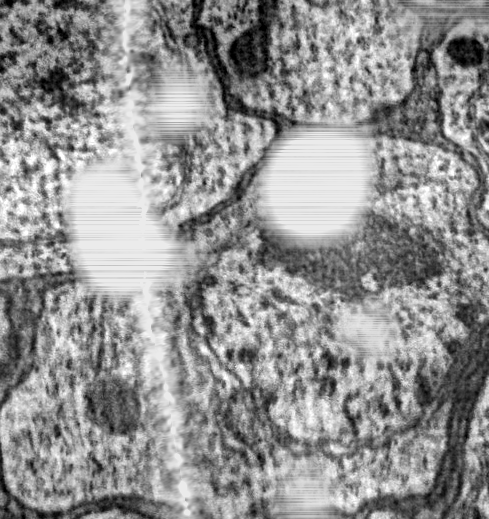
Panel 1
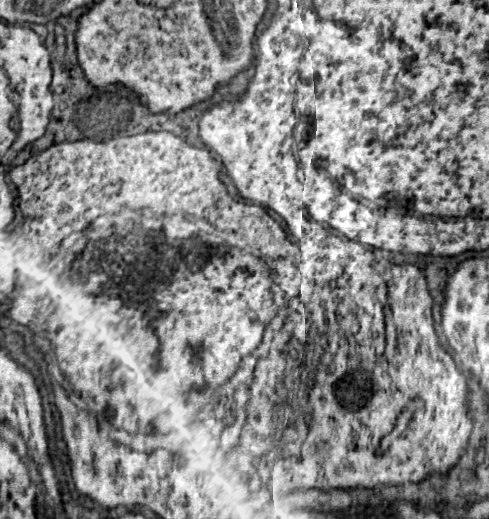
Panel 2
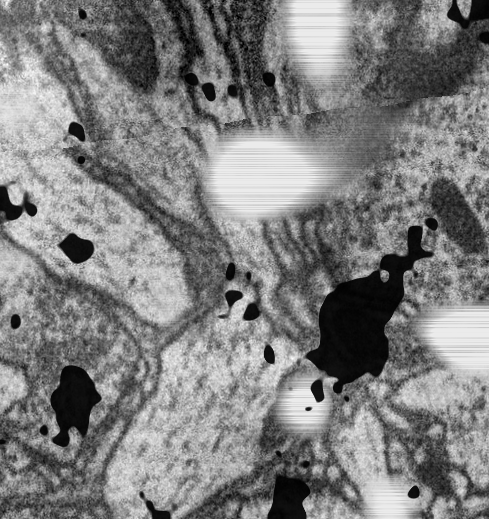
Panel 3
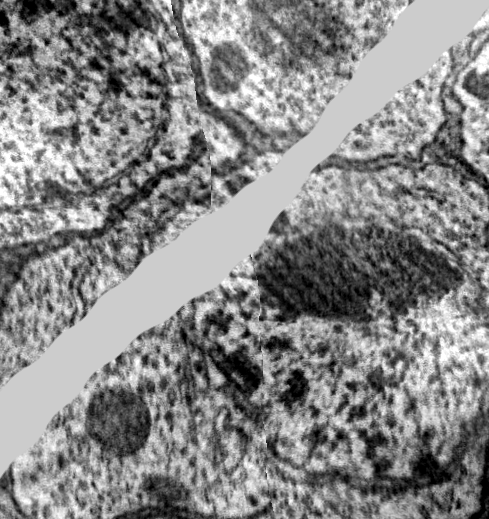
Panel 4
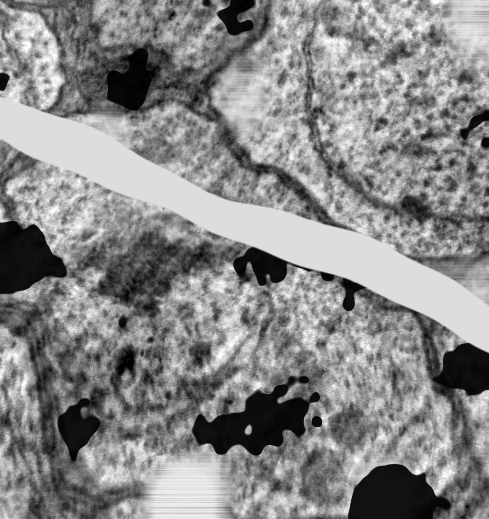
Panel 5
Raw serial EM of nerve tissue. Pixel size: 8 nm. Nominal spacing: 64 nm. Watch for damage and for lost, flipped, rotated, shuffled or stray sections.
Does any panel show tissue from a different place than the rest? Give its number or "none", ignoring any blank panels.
3

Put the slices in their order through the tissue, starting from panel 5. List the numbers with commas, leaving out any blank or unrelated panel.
5, 2, 1, 4

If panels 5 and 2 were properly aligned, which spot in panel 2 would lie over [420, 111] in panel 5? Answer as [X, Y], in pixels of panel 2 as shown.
[407, 98]

